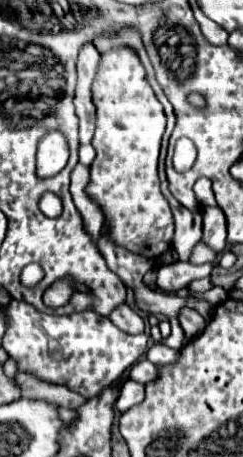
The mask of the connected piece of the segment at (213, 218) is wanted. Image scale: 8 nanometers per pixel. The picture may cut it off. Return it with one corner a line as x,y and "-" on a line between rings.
215,206
215,208
203,208
203,238
201,242
205,242
213,252
223,252
225,244
227,244
227,226
225,226
225,216
223,212

